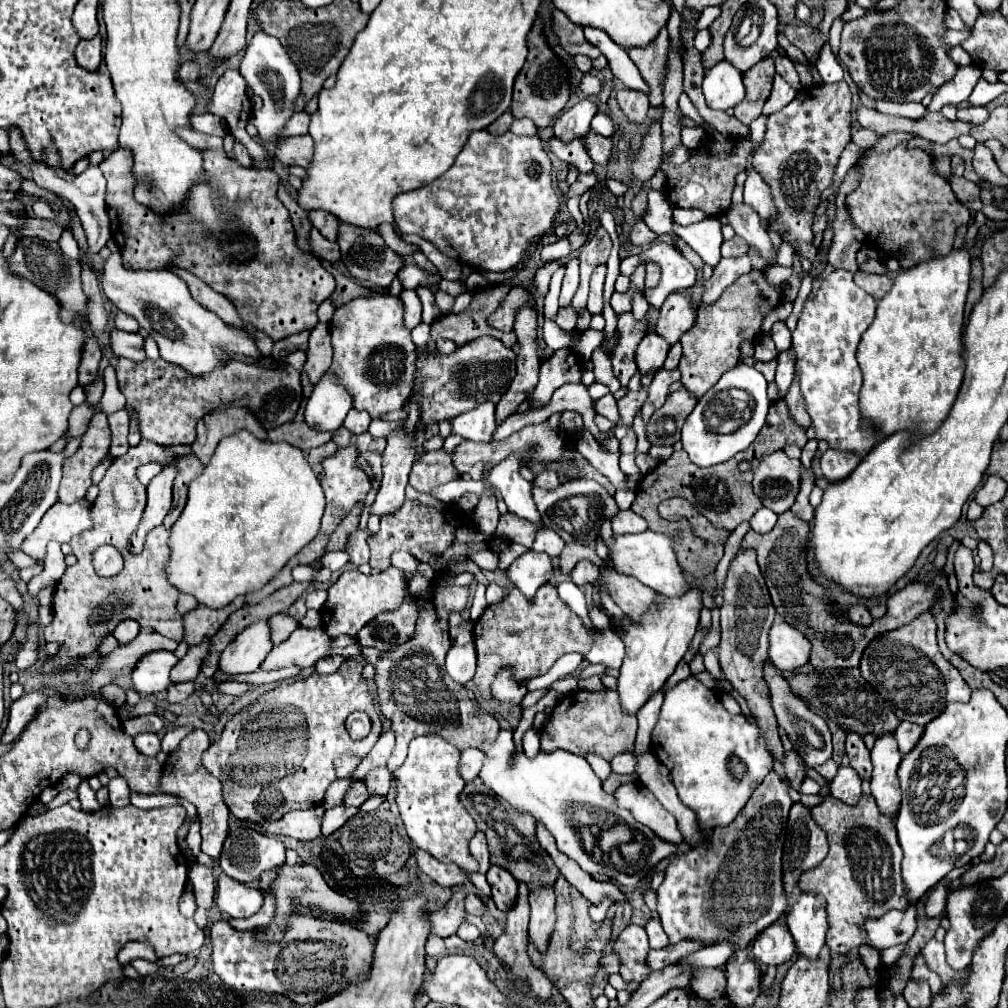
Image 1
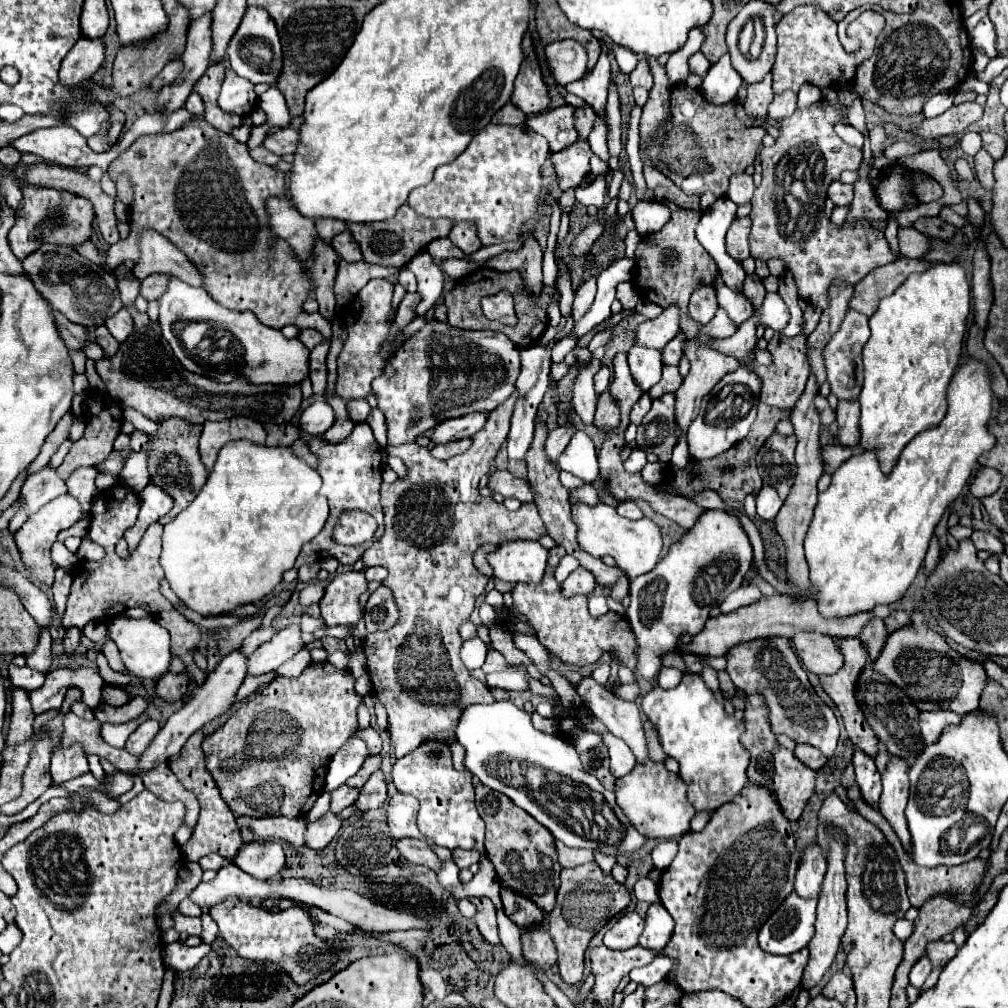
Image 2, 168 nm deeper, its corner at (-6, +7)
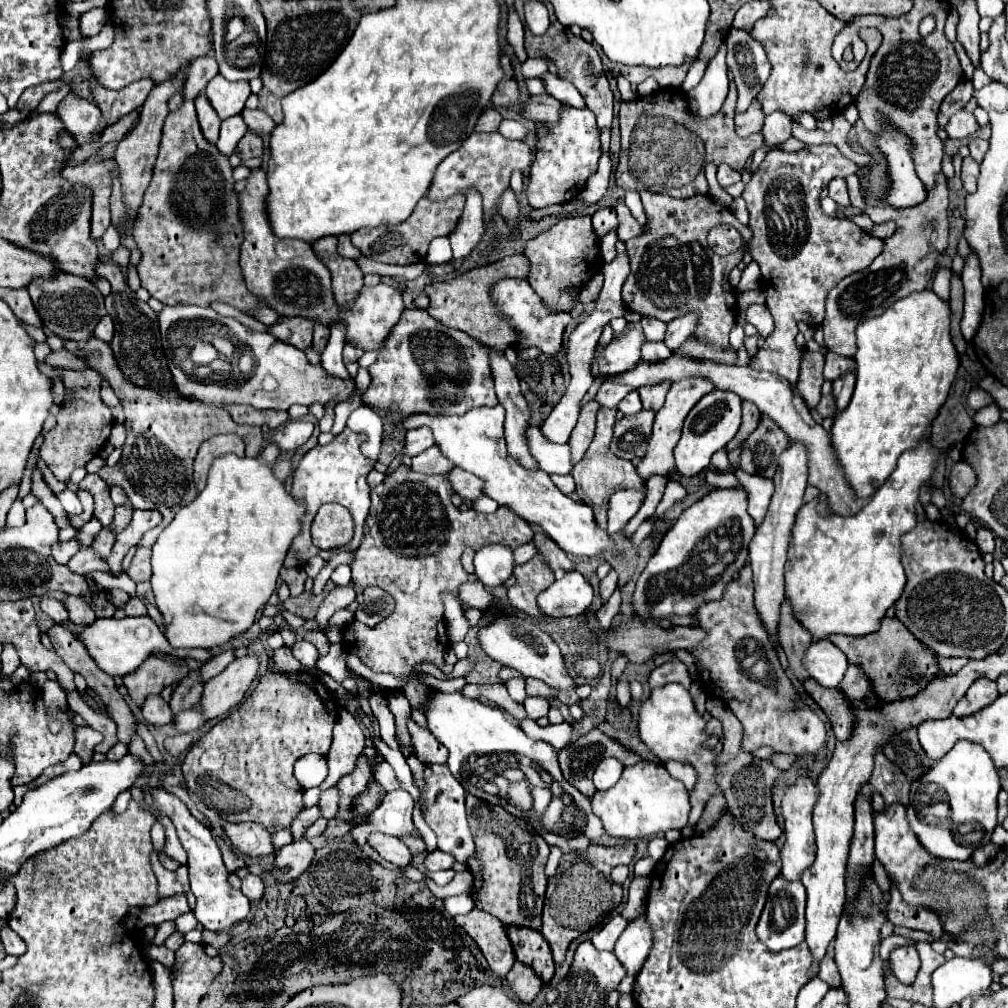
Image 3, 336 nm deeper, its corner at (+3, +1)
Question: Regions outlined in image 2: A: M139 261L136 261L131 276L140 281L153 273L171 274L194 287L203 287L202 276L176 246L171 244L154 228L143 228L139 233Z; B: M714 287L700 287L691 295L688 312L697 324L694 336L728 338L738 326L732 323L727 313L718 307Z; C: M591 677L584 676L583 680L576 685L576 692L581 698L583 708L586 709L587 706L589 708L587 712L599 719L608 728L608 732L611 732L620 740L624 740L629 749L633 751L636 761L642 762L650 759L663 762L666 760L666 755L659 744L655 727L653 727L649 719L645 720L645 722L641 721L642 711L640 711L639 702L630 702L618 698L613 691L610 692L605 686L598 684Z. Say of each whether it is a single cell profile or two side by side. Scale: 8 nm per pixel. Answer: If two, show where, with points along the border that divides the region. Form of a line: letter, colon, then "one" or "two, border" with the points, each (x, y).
A: one
B: two, border (718, 307), (714, 315), (706, 323), (700, 323), (697, 326)
C: two, border (642, 722), (645, 740), (648, 758)

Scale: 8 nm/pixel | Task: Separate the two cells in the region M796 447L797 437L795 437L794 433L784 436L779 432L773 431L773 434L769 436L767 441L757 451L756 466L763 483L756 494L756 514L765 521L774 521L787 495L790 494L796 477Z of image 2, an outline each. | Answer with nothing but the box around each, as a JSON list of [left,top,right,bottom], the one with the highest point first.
[[757,431,797,501],[756,483,783,521]]

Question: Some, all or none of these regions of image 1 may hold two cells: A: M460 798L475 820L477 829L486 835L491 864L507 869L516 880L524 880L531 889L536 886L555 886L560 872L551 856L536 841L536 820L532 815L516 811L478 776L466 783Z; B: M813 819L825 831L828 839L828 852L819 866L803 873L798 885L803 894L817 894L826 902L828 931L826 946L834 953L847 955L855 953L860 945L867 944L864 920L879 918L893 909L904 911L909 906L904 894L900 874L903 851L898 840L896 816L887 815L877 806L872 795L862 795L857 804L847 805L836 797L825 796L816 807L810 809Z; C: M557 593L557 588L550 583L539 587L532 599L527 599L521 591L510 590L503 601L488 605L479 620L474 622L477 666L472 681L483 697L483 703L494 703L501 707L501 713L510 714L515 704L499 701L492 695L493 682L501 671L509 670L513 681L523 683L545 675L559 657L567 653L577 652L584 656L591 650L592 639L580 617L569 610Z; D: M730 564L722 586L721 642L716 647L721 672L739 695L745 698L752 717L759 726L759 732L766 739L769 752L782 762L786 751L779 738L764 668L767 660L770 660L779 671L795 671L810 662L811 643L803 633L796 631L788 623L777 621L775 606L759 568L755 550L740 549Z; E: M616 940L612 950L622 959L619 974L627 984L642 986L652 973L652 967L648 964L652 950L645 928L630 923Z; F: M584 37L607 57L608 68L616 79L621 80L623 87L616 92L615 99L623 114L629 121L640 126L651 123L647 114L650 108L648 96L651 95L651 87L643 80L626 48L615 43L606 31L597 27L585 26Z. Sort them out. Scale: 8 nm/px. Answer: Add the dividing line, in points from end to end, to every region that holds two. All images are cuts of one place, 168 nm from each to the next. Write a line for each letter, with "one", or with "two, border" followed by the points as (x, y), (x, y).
A: one
B: one
C: one
D: two, border (776, 621), (772, 623), (767, 632), (768, 659)
E: one
F: two, border (623, 87), (638, 90), (648, 95)

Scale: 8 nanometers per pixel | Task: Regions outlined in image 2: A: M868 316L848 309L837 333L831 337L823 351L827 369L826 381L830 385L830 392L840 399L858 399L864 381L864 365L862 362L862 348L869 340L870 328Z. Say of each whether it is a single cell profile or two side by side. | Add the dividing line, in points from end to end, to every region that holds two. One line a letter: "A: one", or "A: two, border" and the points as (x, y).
A: one

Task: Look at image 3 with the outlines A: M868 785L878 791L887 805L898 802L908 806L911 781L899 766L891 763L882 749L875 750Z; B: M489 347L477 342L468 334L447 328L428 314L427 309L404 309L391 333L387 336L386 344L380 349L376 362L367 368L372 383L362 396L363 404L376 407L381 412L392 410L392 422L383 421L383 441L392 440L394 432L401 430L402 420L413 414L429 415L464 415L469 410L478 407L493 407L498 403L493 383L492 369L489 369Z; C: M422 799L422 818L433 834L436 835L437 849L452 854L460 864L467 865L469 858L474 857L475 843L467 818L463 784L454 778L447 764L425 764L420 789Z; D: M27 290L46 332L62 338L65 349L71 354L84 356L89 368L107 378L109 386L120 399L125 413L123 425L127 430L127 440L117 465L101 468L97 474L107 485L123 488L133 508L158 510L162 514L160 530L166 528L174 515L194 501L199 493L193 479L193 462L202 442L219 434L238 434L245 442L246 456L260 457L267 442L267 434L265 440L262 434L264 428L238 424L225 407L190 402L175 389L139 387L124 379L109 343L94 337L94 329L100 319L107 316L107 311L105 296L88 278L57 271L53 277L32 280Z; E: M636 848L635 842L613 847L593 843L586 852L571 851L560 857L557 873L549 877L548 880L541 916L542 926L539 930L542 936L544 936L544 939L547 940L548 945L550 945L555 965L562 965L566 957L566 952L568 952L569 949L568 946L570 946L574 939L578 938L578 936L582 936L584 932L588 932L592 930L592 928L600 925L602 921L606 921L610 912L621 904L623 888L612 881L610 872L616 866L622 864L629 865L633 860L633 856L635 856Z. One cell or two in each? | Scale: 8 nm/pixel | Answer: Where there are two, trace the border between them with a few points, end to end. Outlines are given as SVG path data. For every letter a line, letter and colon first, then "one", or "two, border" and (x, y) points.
A: one
B: one
C: one
D: two, border (94, 337), (89, 337), (85, 340), (67, 339), (65, 341)
E: one

